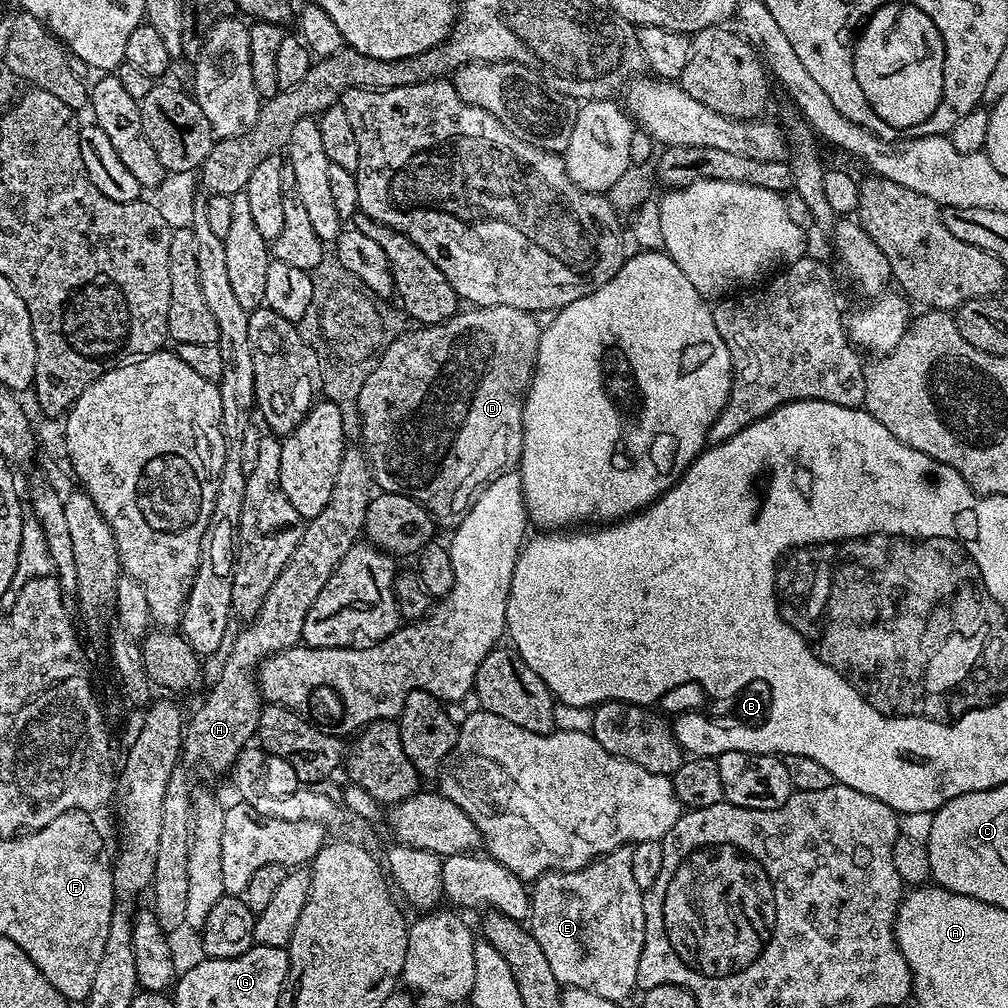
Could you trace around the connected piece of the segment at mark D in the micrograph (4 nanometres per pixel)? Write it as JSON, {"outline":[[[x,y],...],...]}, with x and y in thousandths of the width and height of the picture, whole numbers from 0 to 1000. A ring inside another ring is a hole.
{"outline":[[[471,304],[460,308],[453,309],[438,321],[427,321],[424,323],[414,324],[414,329],[405,329],[402,333],[394,332],[389,341],[386,341],[376,360],[368,371],[363,375],[362,382],[358,385],[358,391],[355,398],[357,405],[357,429],[361,432],[360,447],[365,453],[365,461],[369,463],[369,475],[372,483],[377,488],[390,488],[406,492],[411,498],[418,500],[424,508],[431,513],[432,519],[437,520],[440,526],[451,526],[456,521],[454,518],[448,518],[452,510],[456,508],[461,511],[464,507],[462,498],[469,498],[468,495],[462,494],[468,482],[466,480],[466,470],[478,450],[478,446],[484,442],[486,435],[490,429],[496,427],[496,457],[503,461],[506,456],[506,449],[515,450],[518,446],[520,438],[520,394],[524,392],[524,385],[528,381],[528,370],[532,363],[532,352],[536,342],[536,331],[538,321],[535,321],[533,314],[527,310],[510,308],[510,304],[494,304],[493,306],[474,306]]]}

